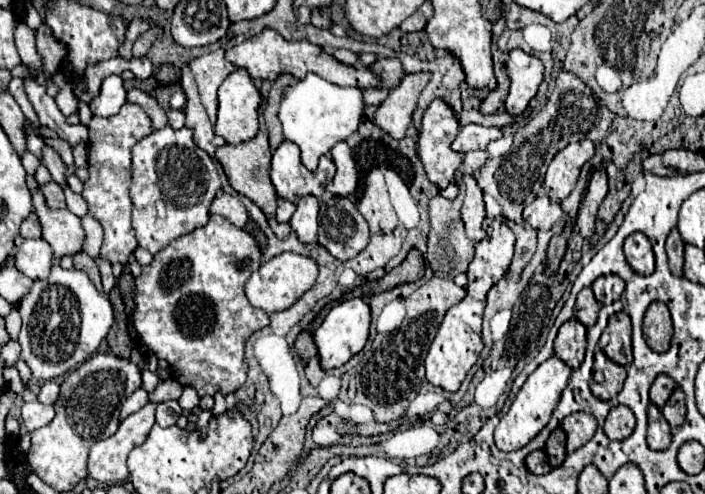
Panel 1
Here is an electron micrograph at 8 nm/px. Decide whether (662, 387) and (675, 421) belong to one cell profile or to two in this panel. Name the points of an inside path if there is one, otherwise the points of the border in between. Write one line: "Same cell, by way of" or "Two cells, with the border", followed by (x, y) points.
Two cells, with the border (660, 408), (664, 407), (666, 401), (668, 401), (668, 399), (671, 397), (671, 394), (674, 392), (674, 389), (676, 389), (677, 386)

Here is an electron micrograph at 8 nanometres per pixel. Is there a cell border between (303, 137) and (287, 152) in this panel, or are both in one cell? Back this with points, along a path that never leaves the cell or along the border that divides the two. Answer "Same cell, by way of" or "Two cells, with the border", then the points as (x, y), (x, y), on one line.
Two cells, with the border (285, 140), (292, 141), (292, 143), (298, 145), (302, 163), (308, 171), (314, 172), (318, 168), (320, 157), (328, 155)

